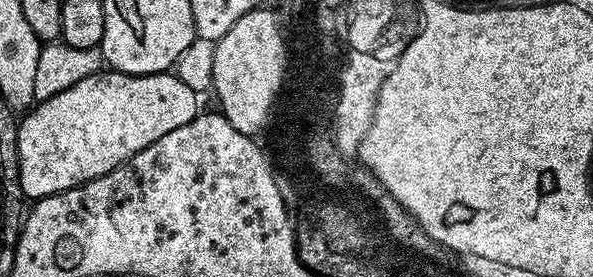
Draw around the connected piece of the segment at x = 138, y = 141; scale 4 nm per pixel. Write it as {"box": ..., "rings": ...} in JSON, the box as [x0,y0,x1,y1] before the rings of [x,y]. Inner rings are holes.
{"box":[18,71,200,199],"rings":[[[101,71],[92,74],[88,78],[80,79],[74,86],[60,91],[59,94],[52,95],[46,101],[37,102],[18,122],[19,183],[22,188],[23,198],[37,199],[63,193],[69,189],[74,189],[77,185],[83,185],[85,181],[91,181],[108,171],[112,171],[117,165],[123,165],[132,155],[144,151],[144,147],[156,143],[156,139],[160,139],[160,135],[168,135],[168,131],[176,131],[176,127],[184,127],[184,123],[192,123],[192,119],[198,116],[200,112],[198,99],[200,99],[199,94],[194,92],[192,87],[188,87],[187,83],[182,82],[177,75],[170,71],[149,73],[148,75]]]}

